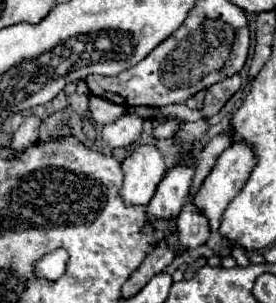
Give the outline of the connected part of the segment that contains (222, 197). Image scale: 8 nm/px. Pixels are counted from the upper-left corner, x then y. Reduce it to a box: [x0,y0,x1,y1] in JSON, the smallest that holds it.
[190,143,256,233]

